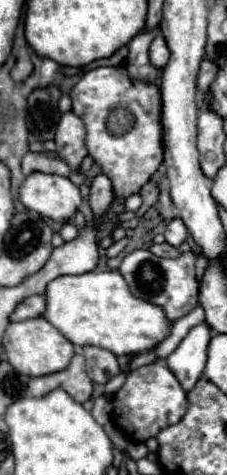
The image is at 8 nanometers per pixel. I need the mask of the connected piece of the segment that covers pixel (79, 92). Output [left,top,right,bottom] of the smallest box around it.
[70,66,162,198]

